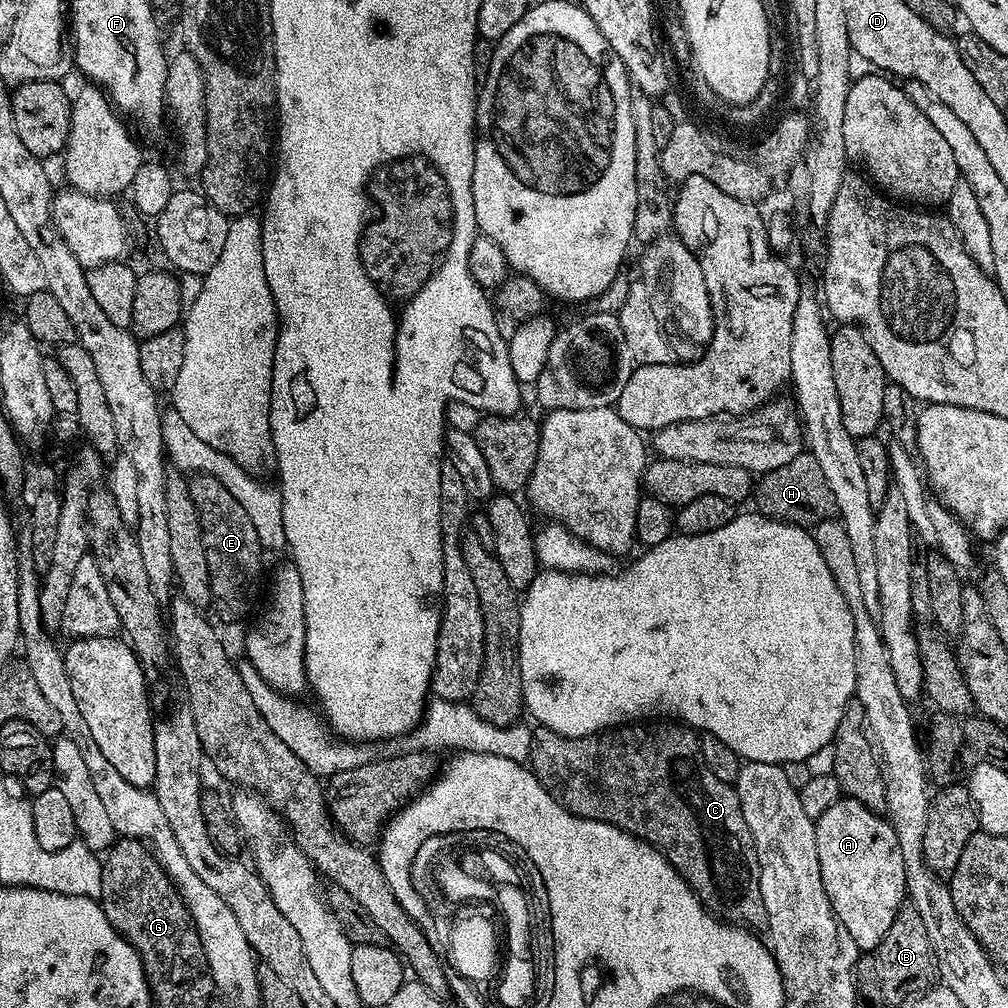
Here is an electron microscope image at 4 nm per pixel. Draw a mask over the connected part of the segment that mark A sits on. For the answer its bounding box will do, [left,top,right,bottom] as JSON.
[815,798,905,954]

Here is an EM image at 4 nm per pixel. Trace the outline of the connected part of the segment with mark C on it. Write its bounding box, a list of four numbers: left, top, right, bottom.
[530,722,765,926]

